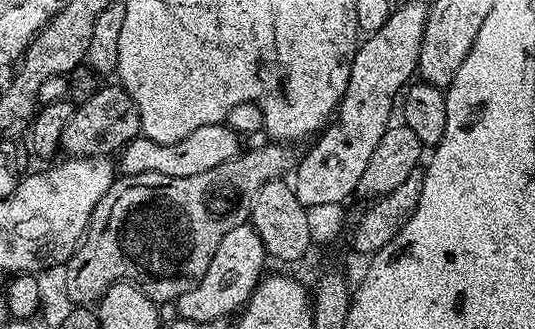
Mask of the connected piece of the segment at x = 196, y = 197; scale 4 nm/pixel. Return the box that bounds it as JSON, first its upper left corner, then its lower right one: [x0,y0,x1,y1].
[64,142,296,305]

